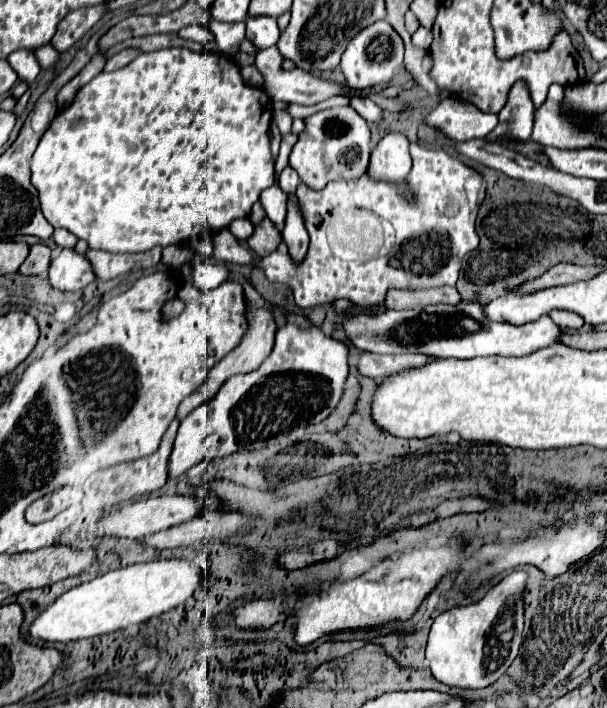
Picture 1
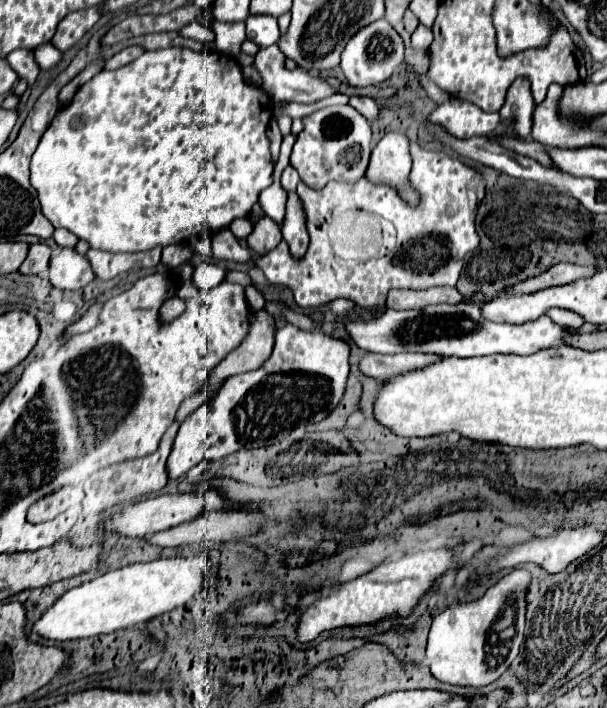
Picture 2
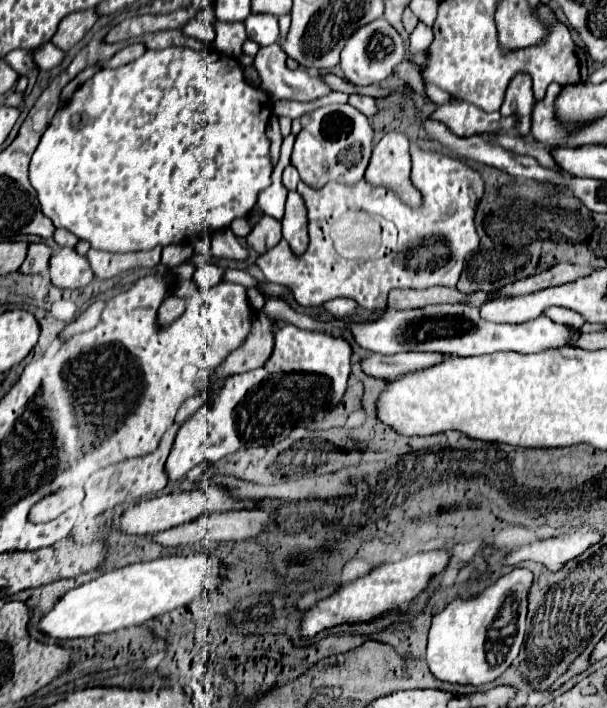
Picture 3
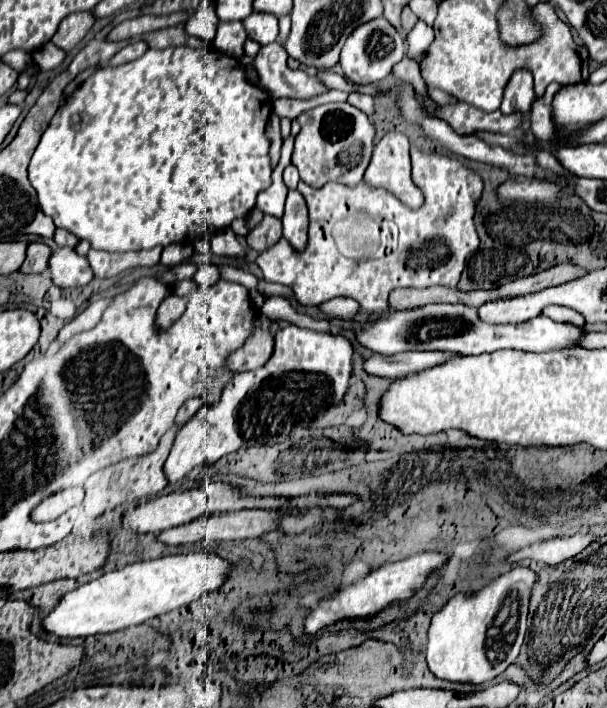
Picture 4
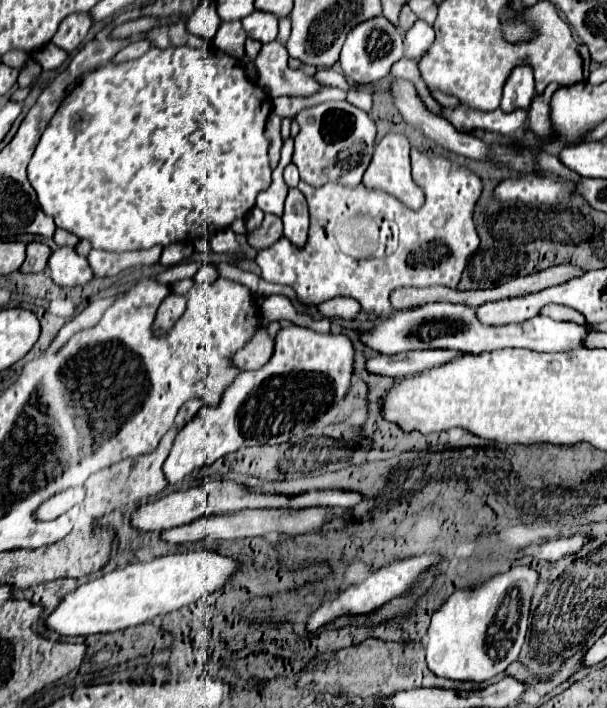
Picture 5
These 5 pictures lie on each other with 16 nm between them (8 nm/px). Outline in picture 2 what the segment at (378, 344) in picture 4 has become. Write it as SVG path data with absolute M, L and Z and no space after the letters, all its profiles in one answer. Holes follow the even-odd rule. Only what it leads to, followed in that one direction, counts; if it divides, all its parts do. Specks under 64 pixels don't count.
M460 302L460 304L434 304L424 308L412 308L412 310L386 310L374 318L354 318L344 322L346 334L350 340L368 352L376 354L400 354L400 352L422 352L422 354L436 354L442 358L474 358L474 356L490 356L490 354L532 354L542 348L550 348L556 344L564 344L564 336L568 336L566 328L560 328L558 324L552 324L548 316L540 316L540 320L528 322L528 324L498 324L490 322L482 316L480 304L472 302Z

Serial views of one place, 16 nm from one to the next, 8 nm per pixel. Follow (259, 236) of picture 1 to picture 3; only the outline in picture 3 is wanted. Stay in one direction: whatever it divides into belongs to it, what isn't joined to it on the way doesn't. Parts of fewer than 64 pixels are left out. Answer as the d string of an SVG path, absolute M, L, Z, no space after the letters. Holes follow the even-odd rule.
M264 216L260 218L260 222L254 226L246 240L250 248L254 248L258 254L264 254L282 240L282 224L270 216Z

